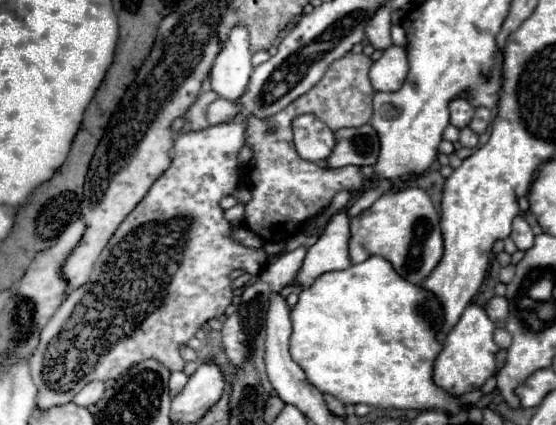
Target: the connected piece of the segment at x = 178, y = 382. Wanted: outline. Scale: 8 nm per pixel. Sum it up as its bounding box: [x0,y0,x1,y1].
[169,371,189,397]

